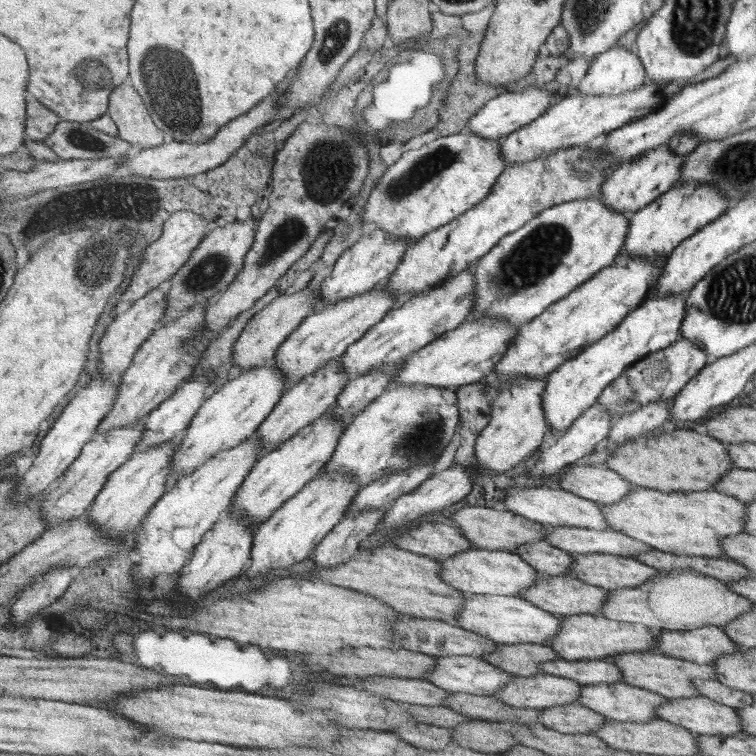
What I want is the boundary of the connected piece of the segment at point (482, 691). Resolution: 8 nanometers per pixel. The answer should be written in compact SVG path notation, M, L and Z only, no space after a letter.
M439 656L438 665L423 679L453 693L467 696L495 696L514 679L513 673L505 672L482 657Z

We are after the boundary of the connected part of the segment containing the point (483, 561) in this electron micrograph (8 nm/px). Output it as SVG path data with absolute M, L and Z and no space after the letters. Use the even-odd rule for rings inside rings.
M471 548L440 562L444 568L442 577L455 588L472 594L491 594L499 596L522 596L522 592L534 586L540 579L539 572L521 556L508 551L489 551Z

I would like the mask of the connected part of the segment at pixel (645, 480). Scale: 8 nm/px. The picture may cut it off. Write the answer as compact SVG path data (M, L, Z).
M681 429L663 432L657 437L648 436L631 441L611 451L606 465L633 486L660 492L701 492L711 487L733 468L732 459L725 452L725 444L705 436L699 429Z

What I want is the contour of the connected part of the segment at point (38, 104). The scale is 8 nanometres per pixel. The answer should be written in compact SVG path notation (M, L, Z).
M31 98L28 102L26 136L34 141L44 141L56 129L62 118L40 100Z

